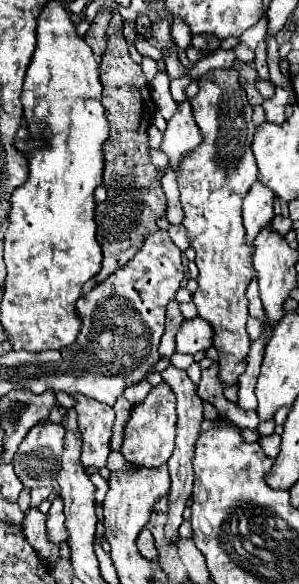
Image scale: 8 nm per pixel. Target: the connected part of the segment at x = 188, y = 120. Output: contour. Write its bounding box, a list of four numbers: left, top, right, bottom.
[160,99,202,169]

